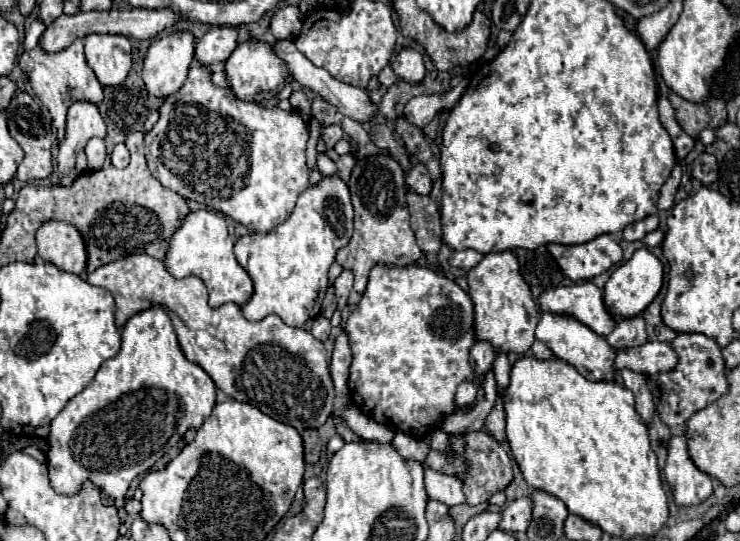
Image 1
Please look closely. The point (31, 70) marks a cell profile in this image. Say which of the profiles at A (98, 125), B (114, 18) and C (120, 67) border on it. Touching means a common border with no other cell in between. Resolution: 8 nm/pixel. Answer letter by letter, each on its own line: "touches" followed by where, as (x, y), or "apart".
A: touches (67, 114)
B: touches (60, 49)
C: touches (89, 65)

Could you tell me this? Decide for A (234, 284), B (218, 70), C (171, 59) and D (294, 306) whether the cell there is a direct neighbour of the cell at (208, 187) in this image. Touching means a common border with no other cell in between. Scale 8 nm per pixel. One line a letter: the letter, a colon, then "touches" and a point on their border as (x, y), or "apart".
A: touches (217, 212)
B: touches (213, 81)
C: touches (183, 82)
D: touches (286, 219)

